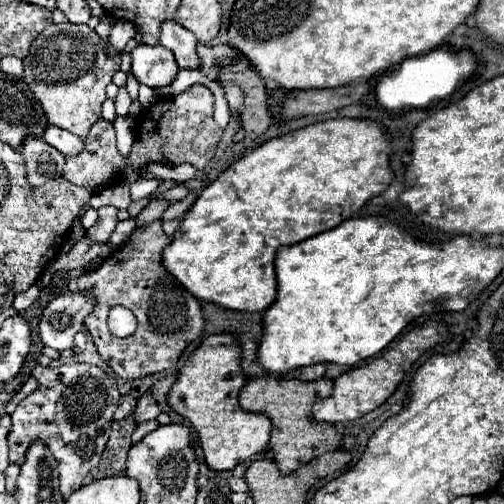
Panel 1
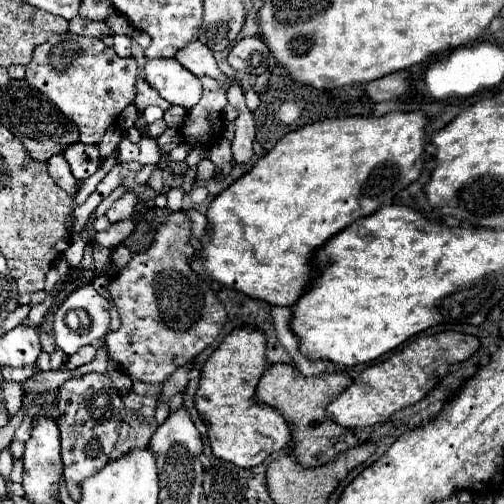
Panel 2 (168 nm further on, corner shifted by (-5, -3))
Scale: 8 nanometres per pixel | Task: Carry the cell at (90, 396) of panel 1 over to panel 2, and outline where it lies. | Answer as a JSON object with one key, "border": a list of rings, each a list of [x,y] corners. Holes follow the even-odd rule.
{"border":[[[89,373],[89,375],[81,375],[81,377],[73,377],[69,381],[65,381],[53,403],[37,403],[37,397],[41,393],[33,391],[27,393],[23,397],[23,423],[19,425],[19,429],[13,435],[13,441],[21,441],[25,443],[31,437],[31,429],[33,423],[39,415],[51,417],[61,433],[61,459],[63,459],[63,467],[65,467],[65,485],[69,489],[69,495],[73,501],[81,499],[81,483],[99,473],[107,463],[109,463],[109,453],[113,451],[113,445],[119,437],[119,429],[121,429],[121,395],[117,389],[113,389],[113,383],[109,377],[101,375],[101,373]]]}

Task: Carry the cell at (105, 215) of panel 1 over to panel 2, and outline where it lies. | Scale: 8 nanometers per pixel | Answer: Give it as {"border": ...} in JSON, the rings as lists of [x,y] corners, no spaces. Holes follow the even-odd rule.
{"border":[[[129,189],[121,199],[117,199],[117,201],[109,207],[109,211],[107,211],[105,215],[107,215],[107,219],[109,219],[111,223],[125,221],[125,219],[131,217],[131,213],[133,213],[133,209],[135,209],[135,203],[137,203],[137,197],[135,197],[135,193]]]}

